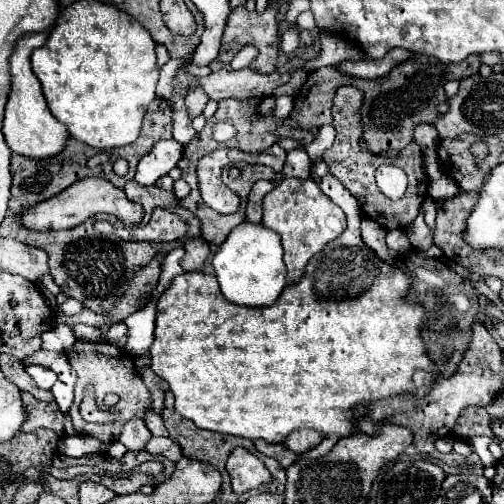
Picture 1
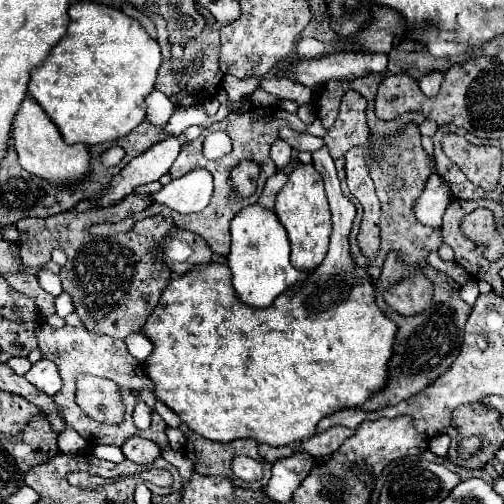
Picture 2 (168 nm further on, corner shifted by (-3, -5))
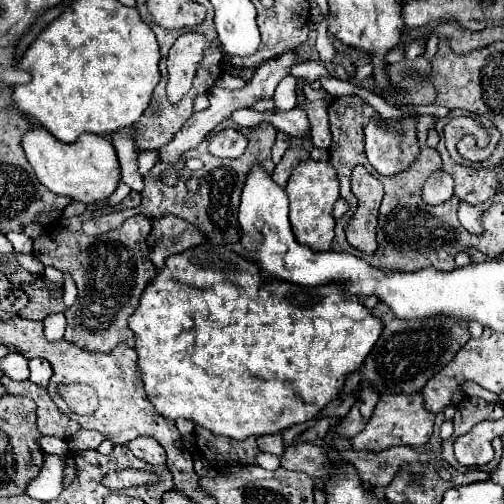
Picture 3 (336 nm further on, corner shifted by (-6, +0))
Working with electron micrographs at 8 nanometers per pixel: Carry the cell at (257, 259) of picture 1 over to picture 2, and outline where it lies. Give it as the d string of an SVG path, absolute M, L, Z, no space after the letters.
M259 204L243 208L231 220L231 252L227 256L227 264L237 298L251 308L269 308L279 294L307 278L305 272L295 270L289 262L287 232L275 212L265 210Z

